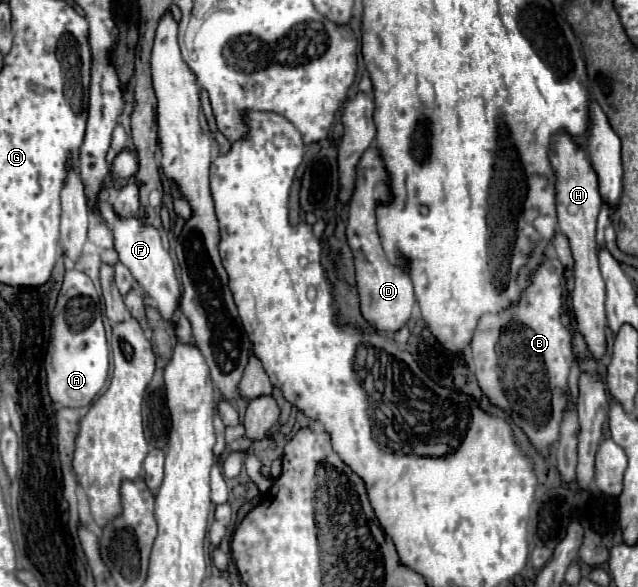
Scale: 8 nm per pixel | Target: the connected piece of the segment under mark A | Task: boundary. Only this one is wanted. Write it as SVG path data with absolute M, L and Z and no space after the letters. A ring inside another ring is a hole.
M67 269L57 297L51 327L51 363L47 369L47 391L55 403L63 407L87 407L93 397L103 389L109 377L109 347L101 319L99 293L87 273Z

